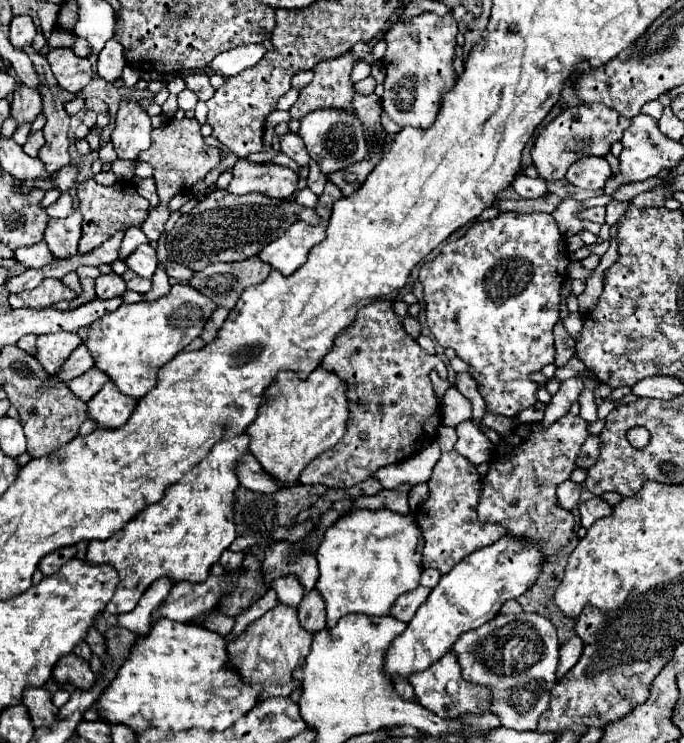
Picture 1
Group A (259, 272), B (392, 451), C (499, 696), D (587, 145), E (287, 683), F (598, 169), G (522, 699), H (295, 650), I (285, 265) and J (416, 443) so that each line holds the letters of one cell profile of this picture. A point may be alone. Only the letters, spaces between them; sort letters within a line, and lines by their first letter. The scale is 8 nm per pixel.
A
B J
C G
D
E H
F
I

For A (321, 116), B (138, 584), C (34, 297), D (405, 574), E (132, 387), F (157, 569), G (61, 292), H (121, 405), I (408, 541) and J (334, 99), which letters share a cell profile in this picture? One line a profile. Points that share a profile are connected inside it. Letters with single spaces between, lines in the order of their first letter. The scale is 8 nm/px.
A
B F
C G
D I
E
H
J

